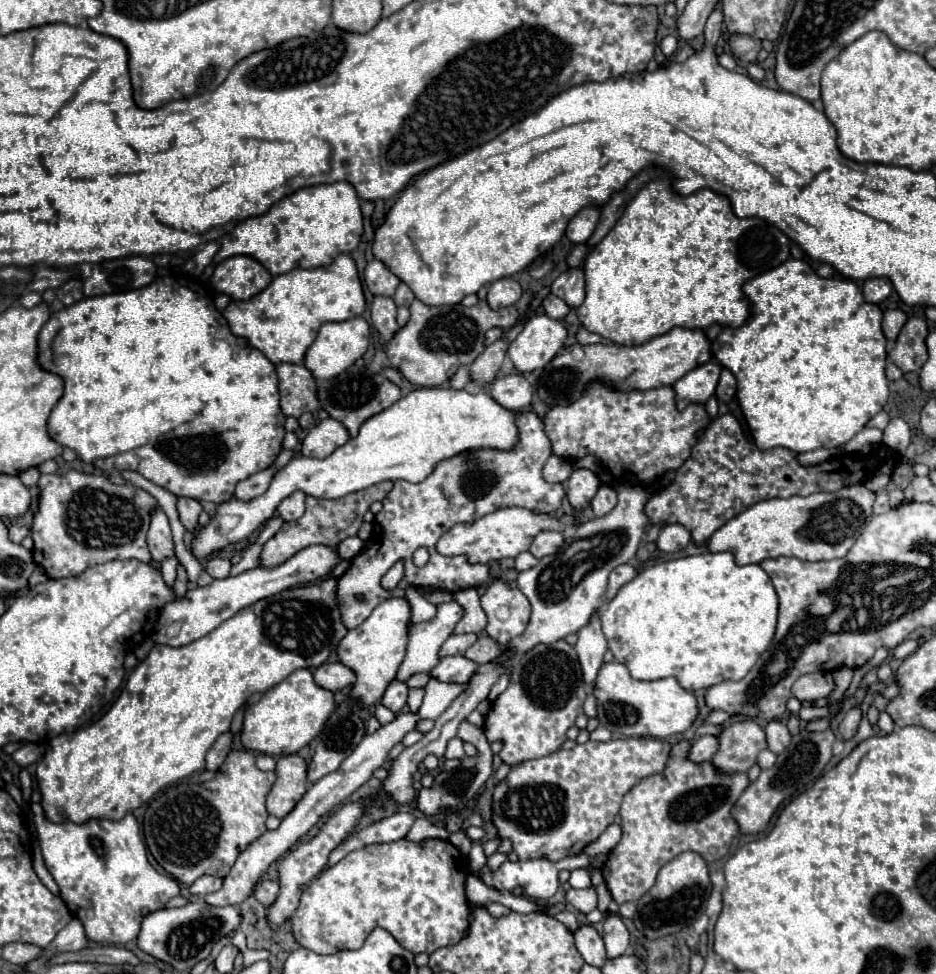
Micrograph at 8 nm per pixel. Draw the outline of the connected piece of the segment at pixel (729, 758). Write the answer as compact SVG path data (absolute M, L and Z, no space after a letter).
M737 721L721 731L719 751L711 759L719 773L747 773L755 761L757 753L767 749L767 741L763 743L763 729L755 721Z

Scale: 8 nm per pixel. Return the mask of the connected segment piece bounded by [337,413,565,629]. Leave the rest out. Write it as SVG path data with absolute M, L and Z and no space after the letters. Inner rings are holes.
M517 413L517 427L521 439L513 451L465 451L441 461L435 471L421 483L395 481L391 493L381 501L383 509L375 515L371 539L365 541L363 551L351 559L349 569L337 581L339 613L347 629L361 625L385 599L405 597L407 587L427 587L457 593L461 589L487 585L491 581L489 565L471 565L463 555L451 559L437 557L435 543L453 525L471 523L503 507L529 507L539 513L555 513L559 509L565 495L563 485L551 485L541 475L541 469L551 455L551 441L545 435L543 421L535 413ZM419 547L427 547L431 555L429 563L423 567L413 563L413 551ZM399 559L405 565L405 575L397 589L385 591L379 581ZM357 595L363 595L365 601L359 603Z

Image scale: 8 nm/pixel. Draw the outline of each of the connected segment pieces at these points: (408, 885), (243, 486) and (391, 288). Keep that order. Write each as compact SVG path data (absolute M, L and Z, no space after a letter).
M399 839L351 851L337 865L323 871L311 885L307 885L301 903L291 917L293 937L305 949L319 955L331 955L345 949L361 949L367 935L375 927L381 927L413 955L431 955L439 947L459 943L469 927L469 901L465 895L467 873L469 867L465 863L465 855L449 841L441 839L425 839L419 843Z
M267 467L263 471L253 473L251 477L243 479L235 487L235 497L241 501L251 501L251 497L259 497L267 491L267 485L271 485L271 477L275 477L275 467Z
M373 259L367 269L365 269L365 285L373 295L383 295L383 297L393 297L397 285L401 283L381 261Z

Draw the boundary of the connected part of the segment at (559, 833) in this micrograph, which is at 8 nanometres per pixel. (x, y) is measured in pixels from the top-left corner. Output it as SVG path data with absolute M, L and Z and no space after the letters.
M653 737L611 739L607 743L587 741L583 745L575 745L573 749L559 749L553 755L523 761L511 767L509 775L497 783L493 793L493 823L499 831L499 837L513 841L513 851L519 859L545 857L549 861L559 861L567 855L581 853L603 833L607 825L613 823L623 795L643 777L661 773L665 769L671 749L673 743Z

